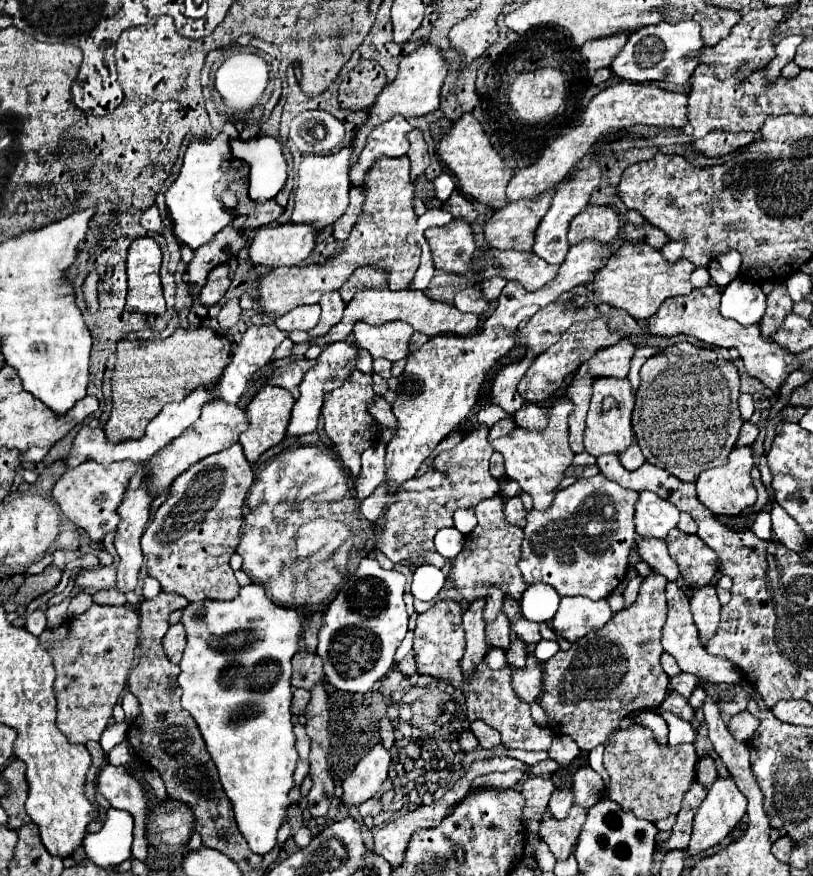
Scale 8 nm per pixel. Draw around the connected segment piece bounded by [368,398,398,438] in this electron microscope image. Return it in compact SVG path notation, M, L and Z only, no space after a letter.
M378 398L372 406L368 406L368 410L370 410L370 414L376 418L376 422L384 428L384 430L388 430L390 434L392 434L392 438L396 436L396 426L398 426L398 422L396 422L396 418L394 418L394 414L392 414L392 410L390 410L390 404L384 400L384 398Z

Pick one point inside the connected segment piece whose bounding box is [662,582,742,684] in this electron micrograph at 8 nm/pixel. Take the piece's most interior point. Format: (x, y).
(680, 638)

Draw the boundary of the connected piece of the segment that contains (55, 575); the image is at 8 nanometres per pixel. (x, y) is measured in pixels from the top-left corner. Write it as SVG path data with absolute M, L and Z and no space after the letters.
M54 564L48 566L42 574L26 576L26 582L18 590L18 602L26 604L28 600L38 598L42 592L48 592L48 590L56 588L56 584L60 582L60 578L62 578L62 572Z

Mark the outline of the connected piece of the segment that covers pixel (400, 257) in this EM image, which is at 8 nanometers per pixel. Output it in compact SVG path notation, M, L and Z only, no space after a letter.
M406 156L400 158L380 158L366 174L366 202L362 206L362 216L354 224L352 234L348 236L344 250L324 264L294 266L294 268L274 268L258 278L258 304L262 314L276 318L294 310L300 304L320 302L320 294L330 290L340 290L340 286L352 276L352 272L362 264L372 264L376 268L388 270L390 290L404 290L410 286L418 264L420 264L420 246L408 246L408 234L416 226L416 212L412 206L414 200L414 182L410 180L410 162Z

